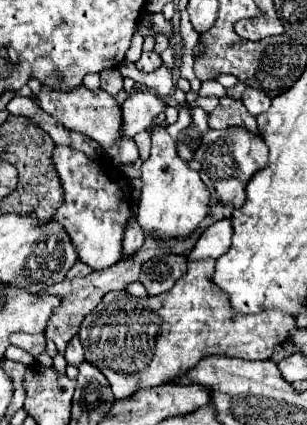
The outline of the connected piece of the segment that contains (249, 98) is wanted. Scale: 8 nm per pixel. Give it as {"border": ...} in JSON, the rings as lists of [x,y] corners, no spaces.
{"border":[[[246,87],[244,95],[242,95],[242,103],[244,103],[244,107],[246,107],[254,117],[258,117],[260,113],[268,111],[268,107],[270,107],[268,95],[262,95],[262,91],[250,89],[250,87]]]}

